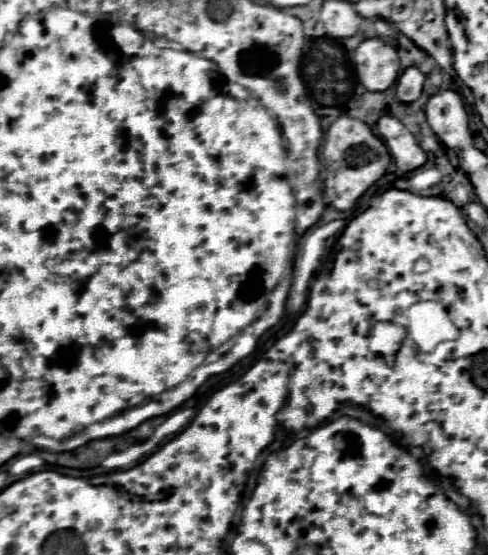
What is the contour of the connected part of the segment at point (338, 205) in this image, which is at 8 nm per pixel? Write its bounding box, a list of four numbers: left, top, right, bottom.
[321,116,391,210]

